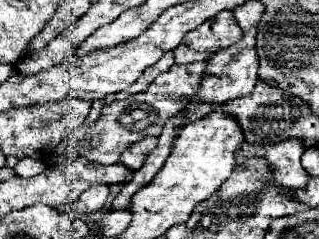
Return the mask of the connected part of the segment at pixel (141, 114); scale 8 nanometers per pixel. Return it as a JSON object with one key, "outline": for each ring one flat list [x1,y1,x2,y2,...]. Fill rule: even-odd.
{"outline":[[197,62,189,66,173,64,167,72,159,74,151,82,147,92,131,94,127,100,115,100,111,104,105,104,95,126,89,126,89,128,79,126,65,138,71,146,71,152,81,154,87,160,97,164,117,164,121,152,129,148,129,144,143,138,159,138,165,122,171,116,179,114,187,106,195,90,199,88,203,68,205,68,205,62]]}

